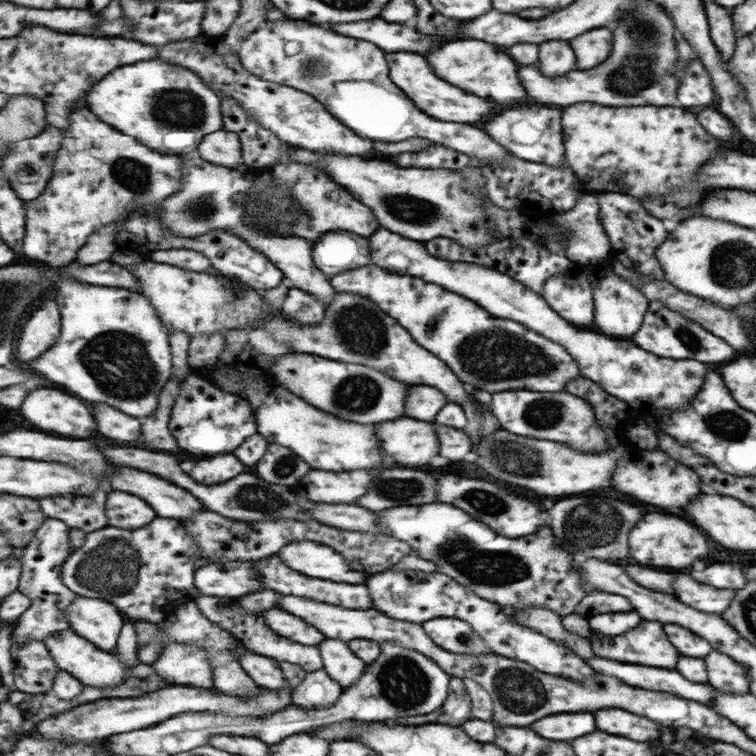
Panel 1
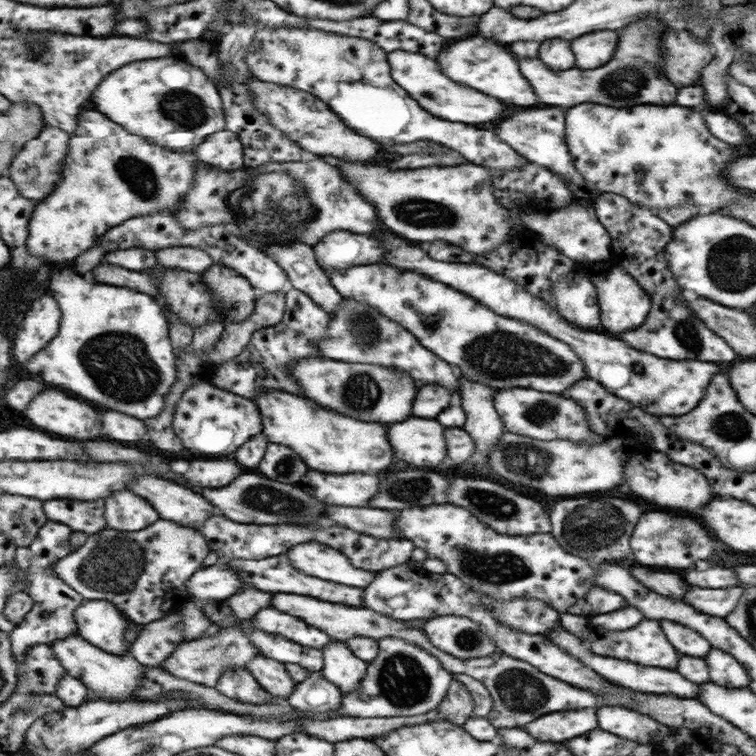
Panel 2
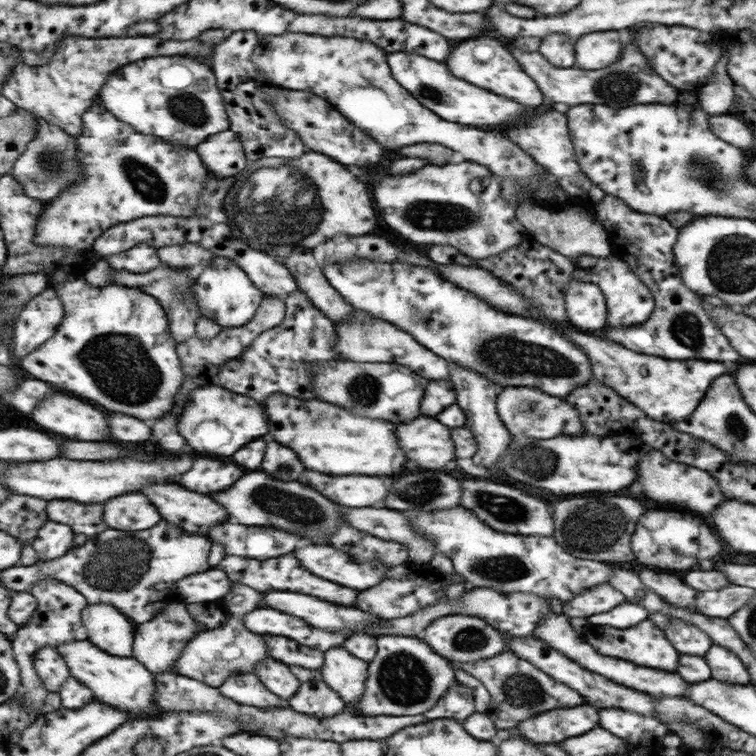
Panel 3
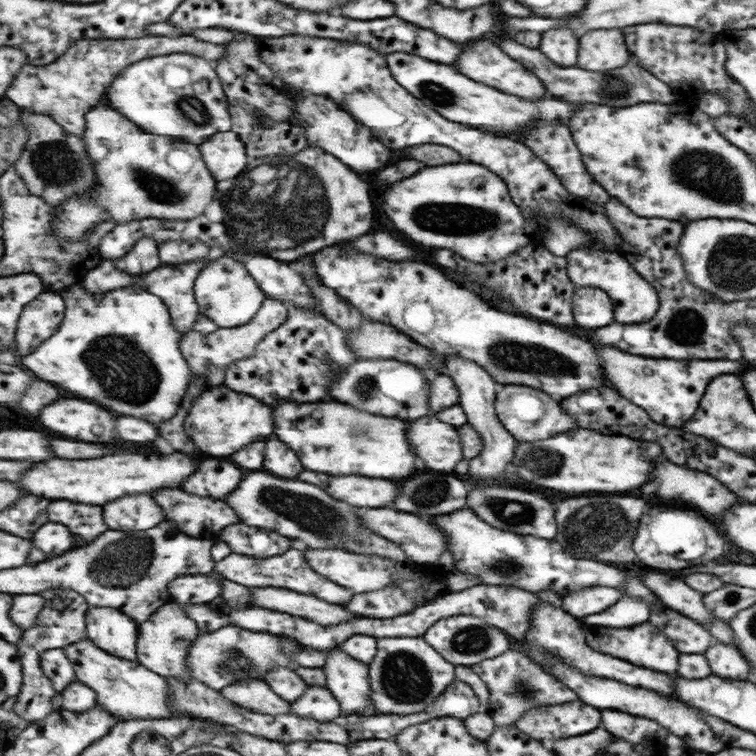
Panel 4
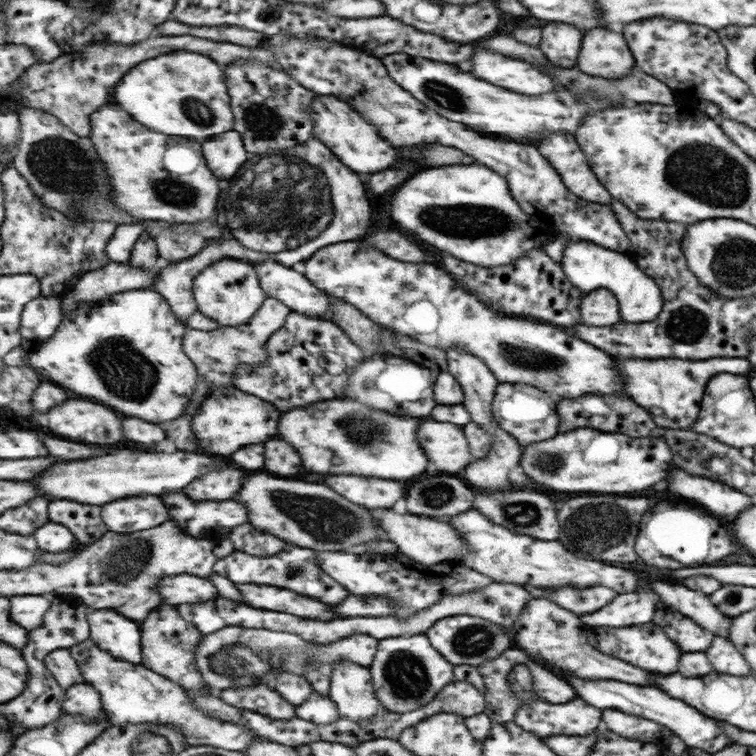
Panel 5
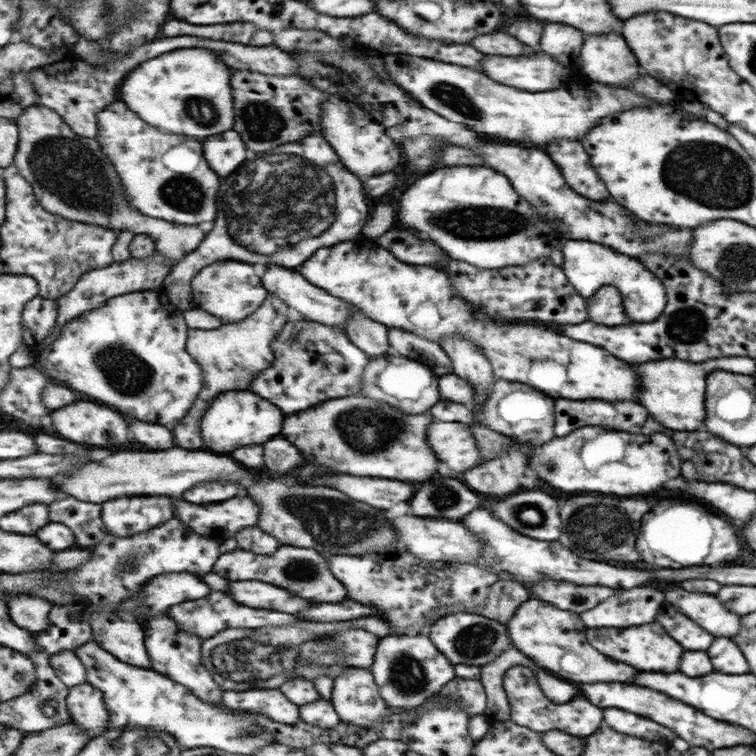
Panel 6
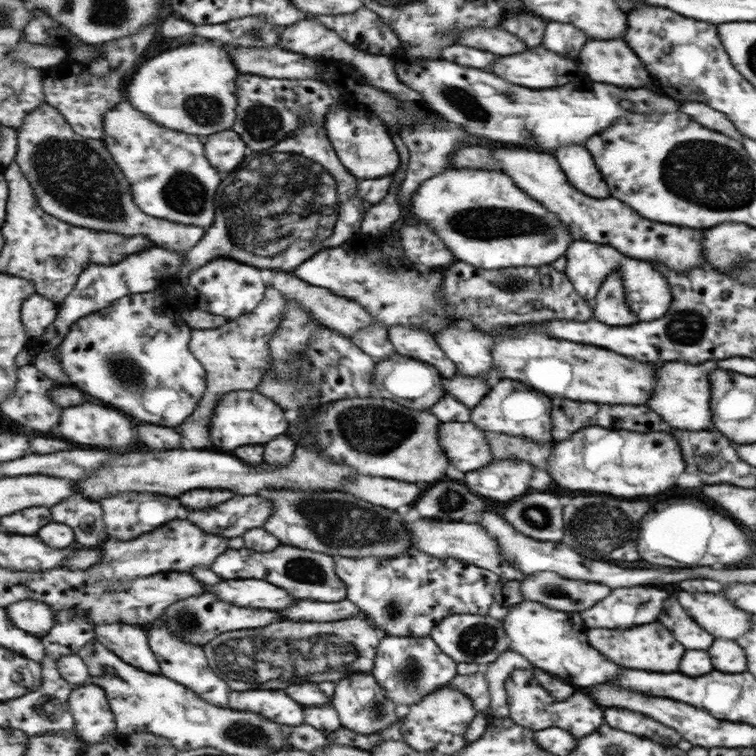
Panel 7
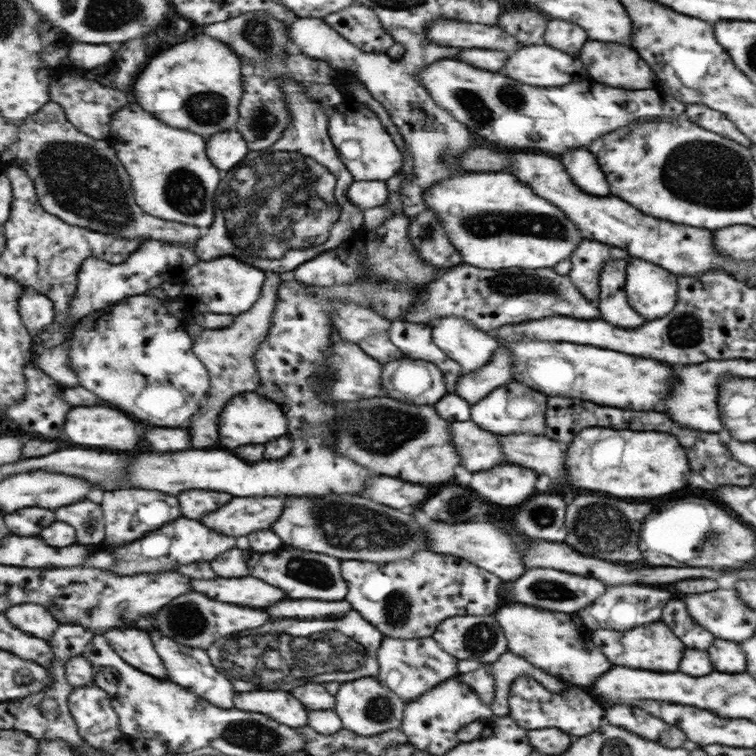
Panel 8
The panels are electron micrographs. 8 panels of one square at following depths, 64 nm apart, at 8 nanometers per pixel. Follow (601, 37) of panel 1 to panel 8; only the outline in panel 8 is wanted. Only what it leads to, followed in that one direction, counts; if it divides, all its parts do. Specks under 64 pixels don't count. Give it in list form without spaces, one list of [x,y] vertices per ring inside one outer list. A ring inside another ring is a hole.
[[[587,42],[583,46],[583,62],[587,62],[587,74],[595,82],[607,86],[623,86],[625,90],[653,88],[657,82],[654,71],[635,50],[615,42]]]

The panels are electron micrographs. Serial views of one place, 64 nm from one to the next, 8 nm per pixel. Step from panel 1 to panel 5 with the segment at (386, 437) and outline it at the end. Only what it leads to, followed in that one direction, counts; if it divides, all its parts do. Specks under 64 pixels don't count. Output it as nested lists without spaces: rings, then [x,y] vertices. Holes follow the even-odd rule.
[[[427,416],[417,430],[426,458],[443,472],[460,472],[473,460],[462,427]]]

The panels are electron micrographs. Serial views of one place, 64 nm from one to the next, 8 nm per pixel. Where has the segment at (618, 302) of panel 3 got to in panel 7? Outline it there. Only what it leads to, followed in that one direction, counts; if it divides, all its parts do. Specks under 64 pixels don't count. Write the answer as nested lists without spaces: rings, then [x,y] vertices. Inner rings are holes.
[[[574,241],[565,255],[566,262],[563,273],[570,279],[578,295],[587,302],[591,302],[593,298],[597,297],[595,292],[601,288],[601,284],[606,280],[608,274],[620,272],[626,303],[637,316],[637,320],[641,322],[654,321],[663,317],[672,305],[674,296],[667,278],[662,272],[659,272],[658,268],[647,261],[628,258],[614,247],[586,241]]]

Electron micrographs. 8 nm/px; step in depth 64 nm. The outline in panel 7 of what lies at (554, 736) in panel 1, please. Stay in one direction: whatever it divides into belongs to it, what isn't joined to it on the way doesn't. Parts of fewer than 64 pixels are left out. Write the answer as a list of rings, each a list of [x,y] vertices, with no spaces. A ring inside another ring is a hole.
[[[515,669],[507,678],[507,694],[511,694],[511,720],[519,722],[519,726],[527,726],[529,730],[543,730],[549,726],[557,726],[565,732],[569,732],[575,738],[591,734],[601,722],[601,708],[589,700],[585,694],[571,694],[571,698],[563,702],[555,702],[551,696],[547,696],[545,690],[537,684],[530,670]]]

